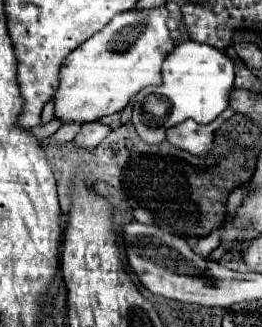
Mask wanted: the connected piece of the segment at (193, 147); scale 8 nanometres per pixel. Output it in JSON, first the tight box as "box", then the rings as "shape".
{"box":[167,109,235,155],"shape":[[[226,109],[215,121],[201,125],[195,121],[183,121],[177,127],[169,127],[167,131],[167,141],[173,143],[179,149],[185,149],[193,155],[205,155],[211,151],[211,141],[213,141],[213,131],[216,131],[221,124],[232,117],[235,112]]]}

